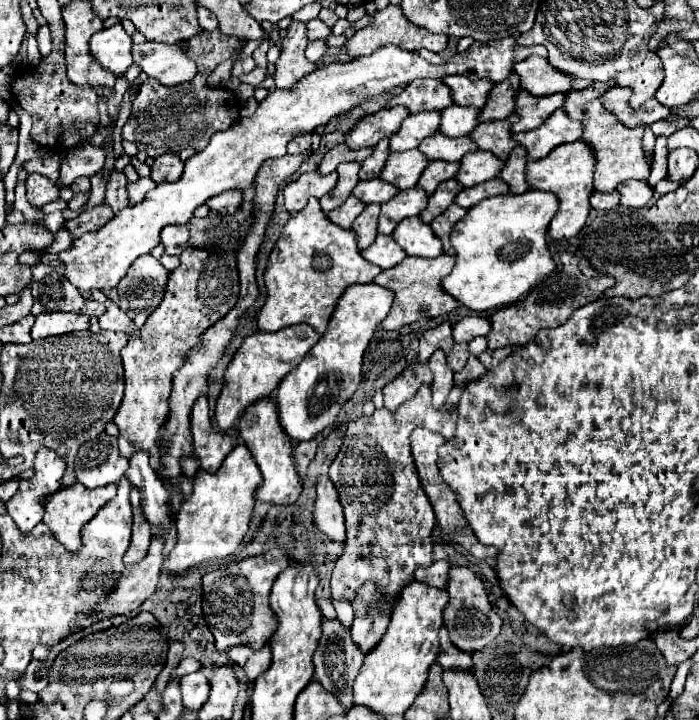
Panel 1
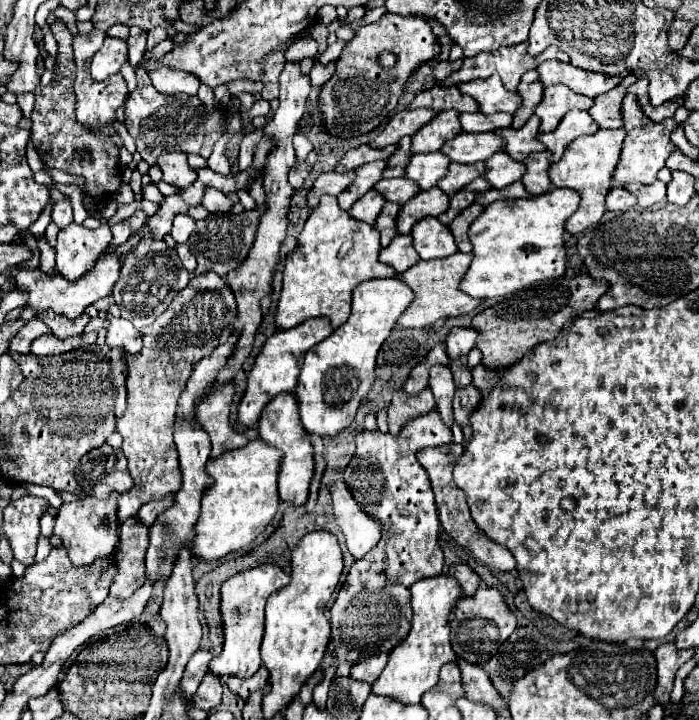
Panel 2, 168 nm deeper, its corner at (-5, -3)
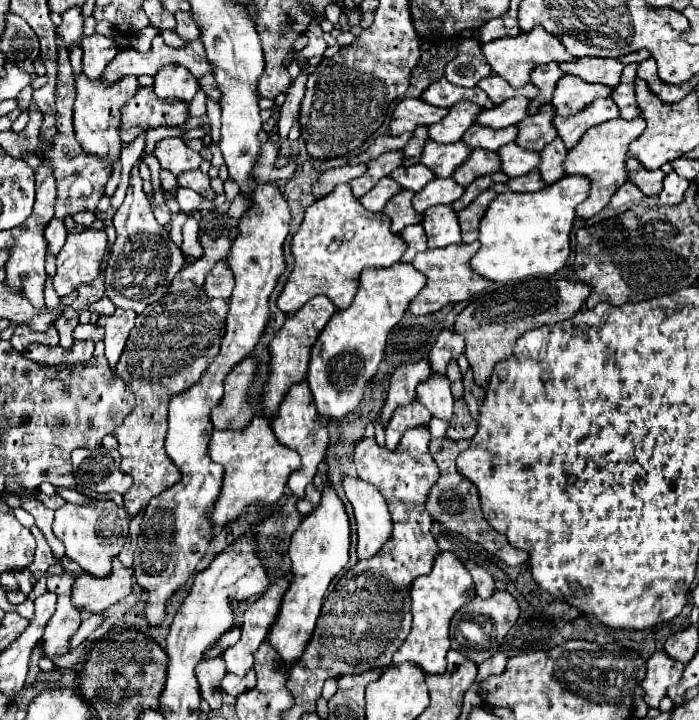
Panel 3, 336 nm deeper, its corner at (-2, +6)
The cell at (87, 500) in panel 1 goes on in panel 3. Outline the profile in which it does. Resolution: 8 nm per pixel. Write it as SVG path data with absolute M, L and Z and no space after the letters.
M91 500L85 504L65 504L55 510L53 522L55 536L65 544L69 560L77 562L85 572L93 576L105 576L111 570L111 558L115 558L129 534L127 512L113 500Z

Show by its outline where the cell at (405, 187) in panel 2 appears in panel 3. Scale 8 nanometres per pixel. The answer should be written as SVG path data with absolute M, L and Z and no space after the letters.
M415 164L415 166L409 166L409 168L395 168L391 174L389 174L391 180L395 180L403 190L413 190L413 192L419 192L423 190L423 186L435 178L435 174L431 174L431 170L427 170L423 164Z

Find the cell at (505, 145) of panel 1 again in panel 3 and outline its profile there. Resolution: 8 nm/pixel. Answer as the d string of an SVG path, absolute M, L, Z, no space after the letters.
M551 104L543 106L543 112L537 112L535 116L527 116L525 120L517 122L517 140L515 144L525 148L525 150L543 150L543 146L551 140L557 138L557 130L551 124L553 114L551 114Z

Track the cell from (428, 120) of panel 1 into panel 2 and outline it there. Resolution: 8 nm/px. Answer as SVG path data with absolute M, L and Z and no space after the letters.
M450 109L444 113L438 113L438 117L424 125L418 133L412 137L412 151L414 153L430 153L430 151L440 151L442 145L454 135L462 133L462 127L458 125L458 111Z

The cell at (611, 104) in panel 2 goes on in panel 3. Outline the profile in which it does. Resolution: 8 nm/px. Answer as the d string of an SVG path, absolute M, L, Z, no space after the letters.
M627 64L619 86L615 86L611 92L613 102L619 106L621 118L627 120L639 116L639 108L635 108L635 76L637 76L637 64Z

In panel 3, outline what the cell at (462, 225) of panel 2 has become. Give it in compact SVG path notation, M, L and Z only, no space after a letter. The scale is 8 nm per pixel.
M485 190L481 192L467 208L463 208L457 216L459 216L459 224L461 224L461 236L463 242L473 242L477 240L479 234L479 220L483 218L489 202L497 196L495 190Z

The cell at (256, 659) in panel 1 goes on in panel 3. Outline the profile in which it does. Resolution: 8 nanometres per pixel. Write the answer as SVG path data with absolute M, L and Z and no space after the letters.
M249 670L245 676L235 676L235 674L225 674L223 676L223 690L229 696L239 696L255 686L255 670Z

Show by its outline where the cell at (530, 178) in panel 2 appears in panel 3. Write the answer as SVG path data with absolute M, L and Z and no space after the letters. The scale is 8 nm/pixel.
M555 138L553 142L549 142L541 152L541 164L539 164L539 174L541 174L541 180L547 182L547 184L553 184L557 182L559 178L563 178L563 168L561 168L561 162L567 154L567 148L563 146L561 138Z

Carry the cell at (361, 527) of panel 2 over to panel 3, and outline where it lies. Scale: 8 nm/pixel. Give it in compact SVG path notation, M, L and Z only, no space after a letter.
M353 476L343 478L343 490L353 506L357 522L357 556L369 558L391 536L391 516L387 502L373 484Z

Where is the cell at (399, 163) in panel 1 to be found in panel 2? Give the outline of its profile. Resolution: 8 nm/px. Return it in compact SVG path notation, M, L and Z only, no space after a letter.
M440 151L412 155L406 167L406 177L414 179L422 189L430 189L438 185L438 181L446 175L448 165L450 165L450 159L446 159L446 155L442 155Z

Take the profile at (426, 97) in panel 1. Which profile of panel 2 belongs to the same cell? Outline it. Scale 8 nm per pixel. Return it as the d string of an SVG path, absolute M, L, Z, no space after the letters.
M432 87L432 89L426 89L420 95L416 95L416 99L412 101L410 107L414 107L414 109L430 107L436 113L448 111L448 109L456 109L460 113L464 113L464 111L466 113L478 113L478 103L468 95L462 95L458 91L458 87Z

